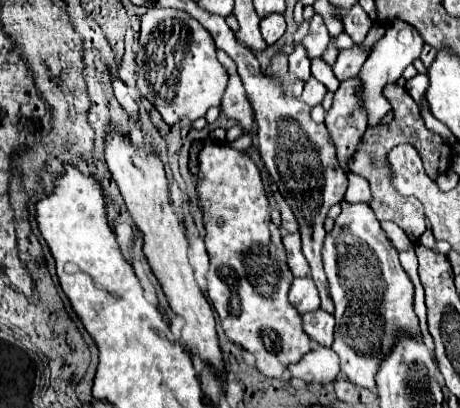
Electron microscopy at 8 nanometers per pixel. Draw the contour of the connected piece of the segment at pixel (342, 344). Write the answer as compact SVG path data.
M341 203L343 211L335 219L335 227L331 233L325 235L323 243L323 265L325 275L329 281L329 293L335 303L335 333L331 349L341 359L341 373L351 379L355 385L365 387L369 391L375 389L375 375L379 371L381 361L391 353L393 345L397 343L399 335L417 335L419 337L419 319L413 311L413 283L405 269L397 259L397 249L387 239L385 231L381 229L373 209L365 203Z

